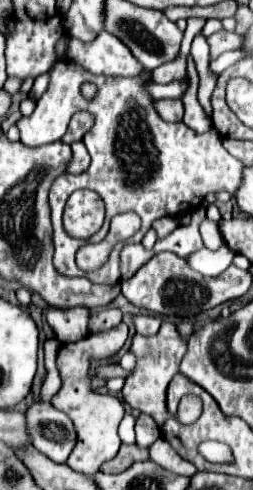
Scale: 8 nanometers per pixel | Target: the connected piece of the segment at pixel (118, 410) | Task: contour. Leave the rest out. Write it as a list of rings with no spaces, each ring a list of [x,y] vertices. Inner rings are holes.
[[[121,322],[119,326],[107,330],[89,334],[89,338],[83,338],[79,342],[63,344],[57,354],[57,370],[61,376],[61,390],[51,398],[51,404],[65,412],[75,426],[77,432],[77,444],[73,452],[69,454],[67,464],[81,474],[97,474],[99,466],[107,460],[113,460],[113,456],[119,452],[121,440],[117,436],[117,426],[125,414],[123,402],[117,396],[111,394],[97,394],[91,390],[91,376],[89,368],[93,360],[109,360],[113,358],[127,340],[127,326]]]

